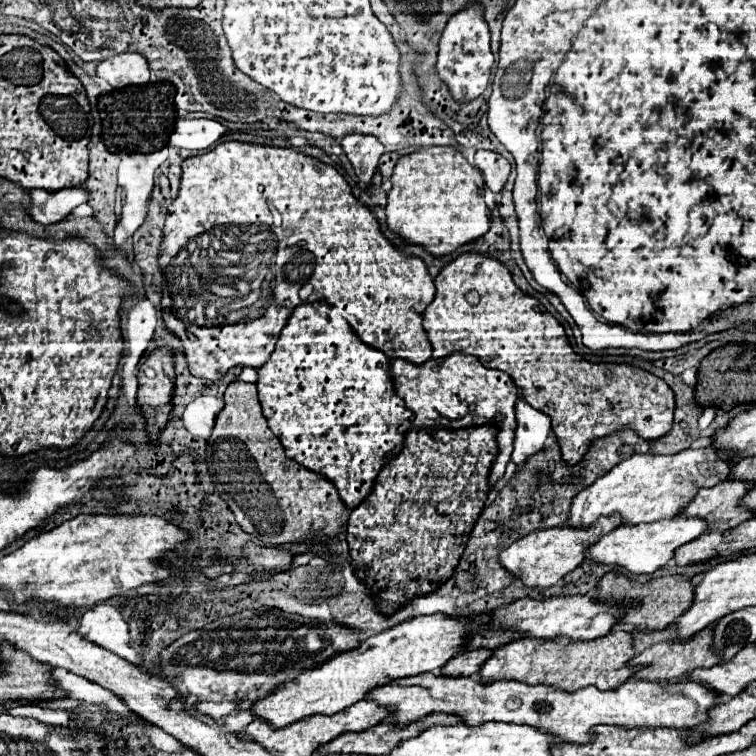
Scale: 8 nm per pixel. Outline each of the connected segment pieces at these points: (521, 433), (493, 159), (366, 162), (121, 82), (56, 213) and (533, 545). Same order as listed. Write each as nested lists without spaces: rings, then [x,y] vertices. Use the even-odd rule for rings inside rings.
[[[518,397],[516,399],[516,431],[514,431],[512,461],[520,465],[530,455],[540,451],[550,431],[552,431],[550,417],[530,407],[522,397]]]
[[[476,151],[476,167],[482,171],[484,181],[492,193],[500,193],[510,175],[510,161],[496,151]]]
[[[346,133],[340,145],[350,163],[354,165],[360,181],[364,185],[370,185],[378,159],[384,153],[384,145],[374,135],[362,135],[362,133]]]
[[[120,53],[104,59],[96,75],[106,79],[114,89],[122,89],[128,85],[146,85],[150,81],[150,67],[144,55],[140,53]]]
[[[78,185],[78,187],[68,187],[62,191],[44,191],[44,189],[30,189],[32,195],[32,209],[30,215],[38,223],[58,223],[64,221],[74,207],[80,203],[86,203],[90,193]]]
[[[600,517],[594,523],[594,529],[566,529],[566,527],[554,527],[554,529],[542,529],[534,531],[520,541],[512,543],[504,551],[500,551],[500,565],[514,577],[518,577],[526,587],[530,589],[548,589],[556,585],[566,573],[576,569],[584,561],[584,549],[588,549],[590,543],[600,541],[602,535],[610,533],[618,527],[618,517]]]

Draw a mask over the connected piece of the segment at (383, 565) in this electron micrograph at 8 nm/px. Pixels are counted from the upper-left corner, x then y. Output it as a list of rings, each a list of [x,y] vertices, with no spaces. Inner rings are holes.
[[[474,425],[464,429],[430,429],[432,441],[418,441],[418,429],[406,433],[404,449],[380,471],[372,493],[352,509],[348,519],[350,565],[360,581],[380,595],[380,611],[390,615],[416,595],[434,593],[452,577],[468,535],[480,517],[486,493],[490,491],[490,467],[498,455],[498,429],[494,425]]]

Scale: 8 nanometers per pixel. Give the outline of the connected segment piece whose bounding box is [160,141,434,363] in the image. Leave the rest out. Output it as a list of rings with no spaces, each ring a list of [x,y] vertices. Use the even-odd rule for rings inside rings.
[[[224,141],[208,153],[188,157],[182,167],[180,193],[168,209],[164,225],[162,267],[190,239],[218,225],[274,225],[278,237],[274,293],[282,319],[288,317],[288,309],[302,301],[300,289],[312,283],[314,291],[308,301],[326,299],[332,305],[342,305],[344,319],[370,347],[384,351],[392,359],[400,357],[414,363],[424,363],[432,357],[432,345],[422,327],[422,313],[434,297],[434,279],[420,257],[402,253],[384,237],[374,213],[352,195],[350,185],[334,167],[292,147],[242,141]],[[400,313],[404,315],[402,327],[390,329]]]

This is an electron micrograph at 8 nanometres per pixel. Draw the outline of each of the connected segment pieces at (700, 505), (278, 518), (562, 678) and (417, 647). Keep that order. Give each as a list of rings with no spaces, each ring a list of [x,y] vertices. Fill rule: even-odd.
[[[722,481],[714,487],[704,487],[678,515],[704,519],[708,523],[708,531],[728,531],[750,519],[748,509],[740,507],[740,499],[748,487],[750,485],[744,481]]]
[[[232,381],[224,393],[224,409],[216,417],[216,425],[206,445],[206,465],[216,485],[220,497],[228,503],[228,507],[236,515],[236,523],[252,535],[256,543],[262,545],[286,545],[300,539],[320,541],[330,539],[340,533],[340,527],[348,519],[348,509],[340,499],[336,487],[318,473],[298,465],[290,457],[286,457],[280,439],[270,431],[266,417],[262,415],[256,385],[244,381]],[[316,521],[324,521],[324,529],[316,531],[312,525]]]
[[[612,631],[606,637],[592,641],[570,641],[560,637],[558,641],[542,641],[542,639],[518,639],[500,649],[494,649],[492,657],[480,669],[480,681],[492,683],[500,679],[514,679],[526,685],[548,685],[554,689],[564,689],[568,693],[582,689],[586,685],[594,685],[598,689],[616,689],[626,679],[634,675],[636,669],[626,663],[634,657],[632,635],[626,631]]]
[[[442,613],[408,619],[402,625],[394,625],[392,629],[368,637],[356,649],[338,653],[320,667],[314,667],[306,673],[300,673],[296,679],[278,685],[272,697],[256,701],[252,711],[256,717],[266,719],[274,727],[284,727],[286,723],[290,725],[316,713],[334,715],[364,699],[366,689],[372,689],[374,685],[386,685],[386,681],[394,681],[398,677],[440,669],[464,645],[468,621],[468,617],[452,619]]]

